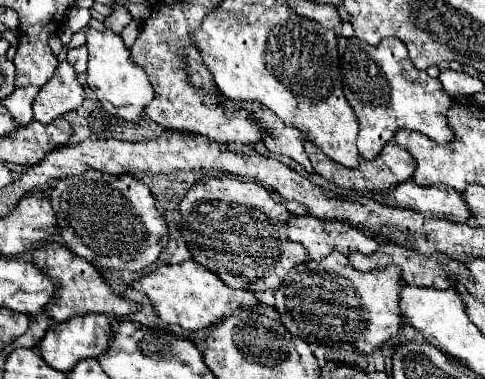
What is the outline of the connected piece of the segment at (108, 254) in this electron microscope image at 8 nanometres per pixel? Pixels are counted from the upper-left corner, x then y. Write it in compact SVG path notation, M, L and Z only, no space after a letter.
M91 170L91 172L79 174L79 176L67 176L57 182L57 186L53 188L53 194L49 198L51 198L53 210L57 212L59 234L63 236L67 248L73 254L77 254L79 258L89 260L97 268L137 272L137 270L153 264L169 242L169 228L165 224L165 218L155 208L153 194L141 180L137 180L129 174L111 176L111 174Z

